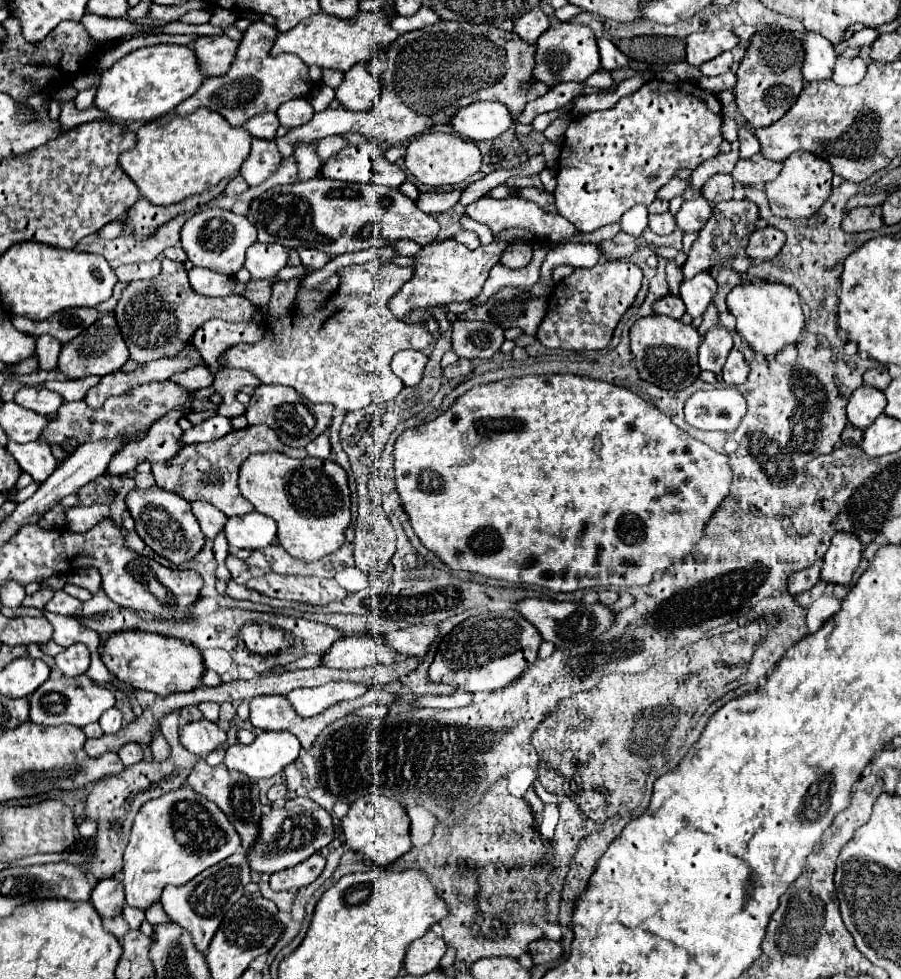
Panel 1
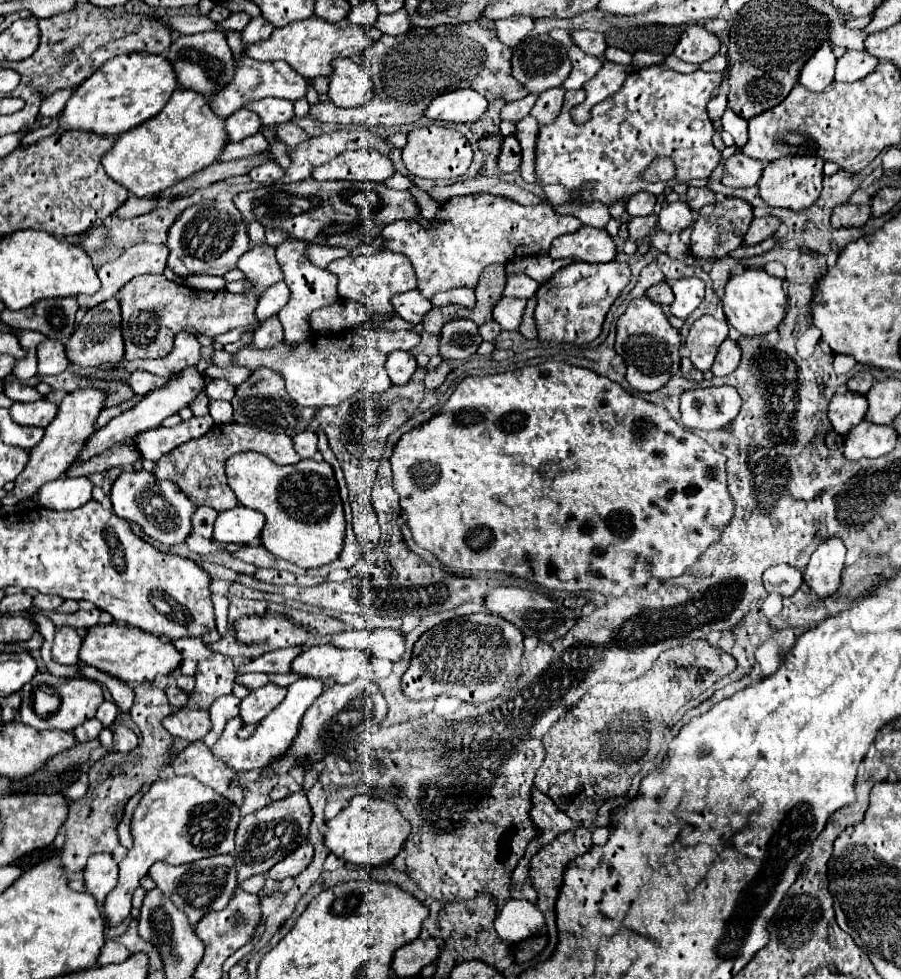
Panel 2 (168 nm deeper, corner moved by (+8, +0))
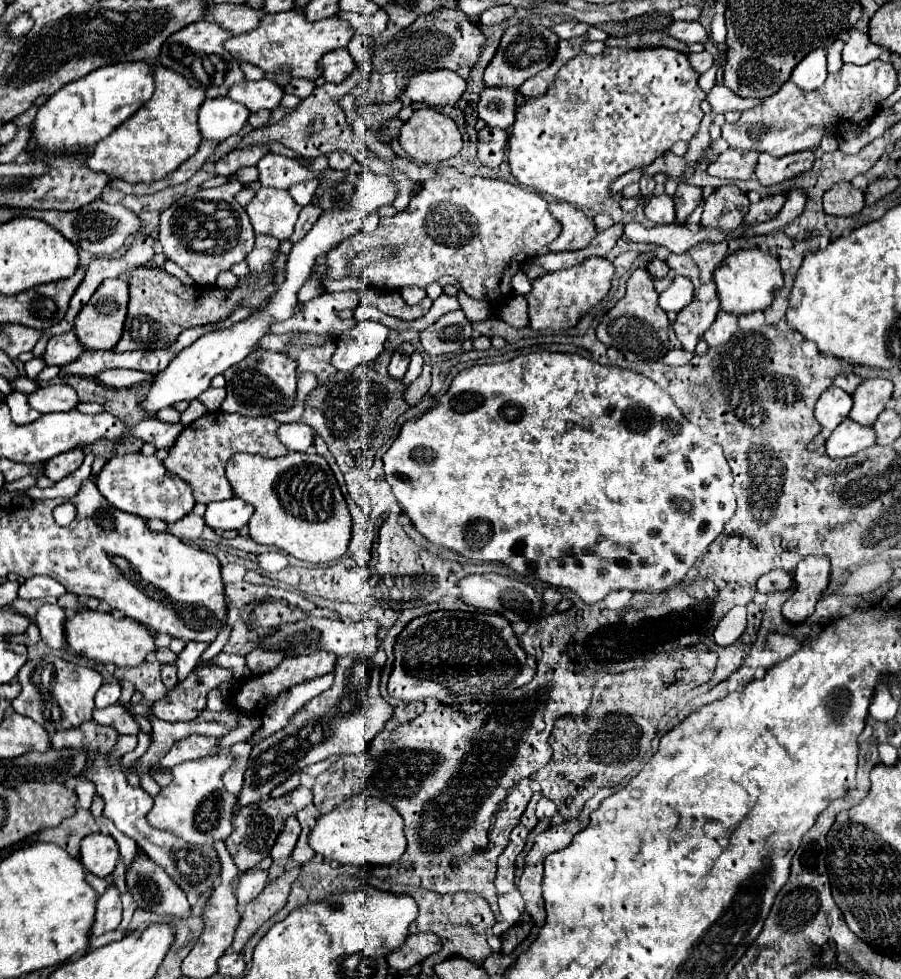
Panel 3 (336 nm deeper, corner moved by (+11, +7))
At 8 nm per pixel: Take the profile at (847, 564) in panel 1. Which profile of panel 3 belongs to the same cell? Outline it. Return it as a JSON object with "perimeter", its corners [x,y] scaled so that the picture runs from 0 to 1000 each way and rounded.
{"perimeter":[[[893,568],[882,586],[882,607],[869,617],[869,629],[887,637],[893,631],[898,631],[905,623],[905,617],[913,603],[920,599],[920,586],[922,586],[922,574],[918,568]]]}

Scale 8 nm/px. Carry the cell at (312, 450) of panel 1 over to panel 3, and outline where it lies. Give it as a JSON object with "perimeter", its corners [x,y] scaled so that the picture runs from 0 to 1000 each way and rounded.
{"perimeter":[[[334,431],[312,433],[307,445],[321,462],[341,462],[341,458],[347,454],[347,439]]]}

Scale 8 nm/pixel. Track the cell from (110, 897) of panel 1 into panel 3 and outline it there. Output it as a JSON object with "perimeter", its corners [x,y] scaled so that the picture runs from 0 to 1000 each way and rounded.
{"perimeter":[[[99,852],[90,860],[90,883],[94,889],[103,891],[110,897],[119,897],[125,893],[132,880],[132,866],[128,858],[119,852]]]}

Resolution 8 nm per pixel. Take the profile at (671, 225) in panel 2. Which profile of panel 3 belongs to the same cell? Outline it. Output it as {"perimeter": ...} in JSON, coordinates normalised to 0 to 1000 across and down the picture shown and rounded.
{"perimeter":[[[725,198],[716,210],[716,221],[727,229],[747,229],[749,227],[749,206],[740,198]]]}

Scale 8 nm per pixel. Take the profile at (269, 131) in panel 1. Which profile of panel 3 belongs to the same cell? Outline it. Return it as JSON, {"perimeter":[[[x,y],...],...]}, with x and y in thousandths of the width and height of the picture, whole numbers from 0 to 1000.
{"perimeter":[[[230,100],[221,112],[221,133],[228,143],[248,145],[265,137],[274,127],[276,112],[256,100]]]}

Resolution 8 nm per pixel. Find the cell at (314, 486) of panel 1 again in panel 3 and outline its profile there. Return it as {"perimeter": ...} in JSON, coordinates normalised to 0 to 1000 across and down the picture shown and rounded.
{"perimeter":[[[321,462],[303,470],[285,464],[261,464],[250,482],[261,507],[283,519],[274,535],[283,554],[307,558],[345,576],[367,574],[385,564],[390,525],[363,470],[354,464]]]}

